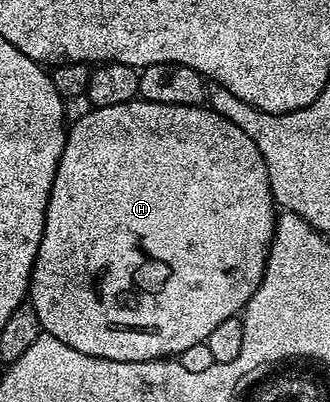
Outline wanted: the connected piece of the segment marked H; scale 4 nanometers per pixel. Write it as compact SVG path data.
M138 97L123 105L93 107L89 109L86 115L79 116L74 123L72 120L71 126L68 128L63 153L59 157L59 165L55 173L55 181L51 185L51 197L47 205L47 217L43 229L43 241L39 241L39 253L33 262L33 275L29 278L27 301L33 306L35 313L39 313L39 325L42 332L63 341L63 345L71 345L71 349L79 349L79 353L87 353L91 357L103 357L107 361L131 361L132 363L135 361L151 361L152 359L173 359L181 355L183 349L191 349L191 345L199 345L207 337L211 337L214 329L222 321L227 321L227 317L235 317L244 312L247 301L251 301L255 289L259 289L259 281L263 281L263 273L269 256L269 246L273 244L273 226L277 224L277 216L278 212L275 210L271 181L267 177L267 165L263 161L263 153L259 153L259 149L255 149L255 141L251 141L251 137L247 137L247 133L243 133L243 129L239 129L239 125L231 125L231 121L227 121L219 113L210 111L208 106L159 105Z

